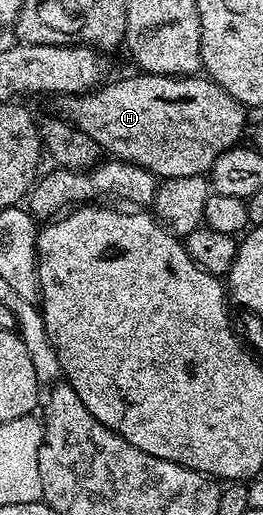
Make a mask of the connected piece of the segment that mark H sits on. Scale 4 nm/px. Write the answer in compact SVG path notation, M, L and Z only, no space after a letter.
M136 74L129 75L126 79L114 78L106 85L87 91L83 95L58 95L55 99L56 114L69 120L83 133L87 133L87 137L91 137L91 141L95 141L106 156L121 159L131 165L139 165L161 181L175 177L205 175L212 169L215 157L219 157L219 153L242 142L241 134L245 131L247 108L245 104L235 101L231 93L224 91L212 79L197 75L182 77Z

